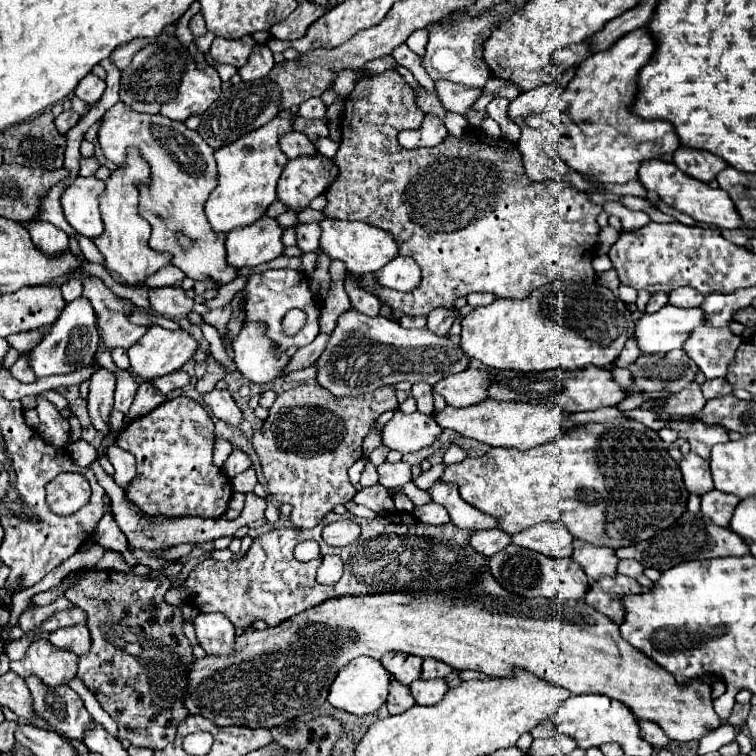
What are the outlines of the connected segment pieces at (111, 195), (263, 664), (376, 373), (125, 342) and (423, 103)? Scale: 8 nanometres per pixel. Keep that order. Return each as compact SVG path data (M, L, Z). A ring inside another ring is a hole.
M129 150L127 166L117 168L111 174L105 192L99 196L99 210L105 224L105 232L93 242L105 258L105 268L115 272L121 284L129 288L139 288L141 282L149 278L149 274L155 274L163 266L171 264L171 254L155 252L149 248L151 224L139 216L139 190L135 182L147 182L147 178L149 178L147 162L135 150Z
M489 572L467 588L465 602L447 602L439 592L393 592L369 596L341 596L323 602L307 612L287 618L275 628L243 632L237 636L235 650L229 656L205 656L195 660L189 670L189 686L185 692L185 706L191 714L201 714L215 720L217 726L249 726L271 728L289 722L297 716L319 708L329 694L335 674L347 662L359 656L381 658L385 652L405 652L421 658L441 660L455 670L479 670L491 676L511 678L515 668L523 668L537 678L567 688L571 694L603 694L629 706L639 720L659 724L665 734L679 742L699 740L701 732L719 726L719 716L713 710L711 686L701 680L677 684L673 674L657 666L653 660L635 650L619 634L619 626L605 614L595 612L583 600L547 600L547 598L521 598L501 588Z
M349 308L339 316L337 326L329 336L327 350L323 350L315 362L315 380L331 394L361 396L383 384L397 384L403 380L411 384L427 382L433 386L441 378L463 372L467 364L467 354L463 354L463 350L449 338L435 336L427 328L407 330L391 318L371 318L357 312L355 308Z
M83 278L83 298L91 302L99 316L99 334L103 336L107 348L129 348L147 332L147 326L135 326L127 322L127 318L123 318L131 312L131 302L117 298L101 282L101 278Z
M423 88L417 92L417 104L425 114L435 114L439 120L445 120L445 116L447 116L447 110L443 108L441 100L437 96L425 92Z

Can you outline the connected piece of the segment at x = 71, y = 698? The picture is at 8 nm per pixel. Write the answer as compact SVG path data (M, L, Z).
M27 676L25 682L31 690L37 714L45 718L59 734L83 740L83 730L89 726L91 714L87 712L81 696L67 684L43 686L35 676Z

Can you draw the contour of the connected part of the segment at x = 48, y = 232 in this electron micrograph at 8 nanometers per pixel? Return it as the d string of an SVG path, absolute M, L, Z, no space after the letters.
M35 220L27 226L27 230L31 234L35 248L47 256L55 258L55 256L65 254L69 250L69 236L49 222L37 222Z

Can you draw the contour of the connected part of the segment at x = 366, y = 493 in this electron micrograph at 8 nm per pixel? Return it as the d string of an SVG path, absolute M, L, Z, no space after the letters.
M375 484L375 486L369 486L369 488L359 490L359 492L351 498L351 502L363 504L363 506L371 508L371 510L377 512L377 514L385 514L385 512L395 510L393 498L389 496L389 492L387 492L381 484Z

